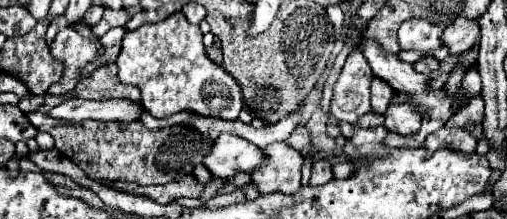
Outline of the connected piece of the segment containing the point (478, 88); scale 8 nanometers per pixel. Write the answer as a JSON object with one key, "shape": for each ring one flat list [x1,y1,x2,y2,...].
{"shape":[[362,39,360,51,362,51,364,57,368,59,368,63,370,63,374,75,380,77,380,79,384,79,394,91,404,93,404,95,408,97,408,103,422,115,422,129,420,129,416,135,402,137,402,135,390,133,390,135,384,139,384,145,390,147,390,149,392,149,392,147,418,147,430,133,438,131,438,127,442,127,442,123,446,123,450,117,454,117,454,115,464,107,466,99,470,101,470,99,474,99,476,95,482,95,482,85,480,85,480,79,478,79,478,71,476,71,476,69,470,69,470,71,464,75,462,83,460,83,458,89,456,89,456,95,450,97,450,93,448,93,446,87,442,87,442,89,432,89,432,81,430,81,426,75,414,71,412,65,402,63,396,55,384,53,384,51,378,47,378,43,374,43,374,41,364,41,364,39]]}

